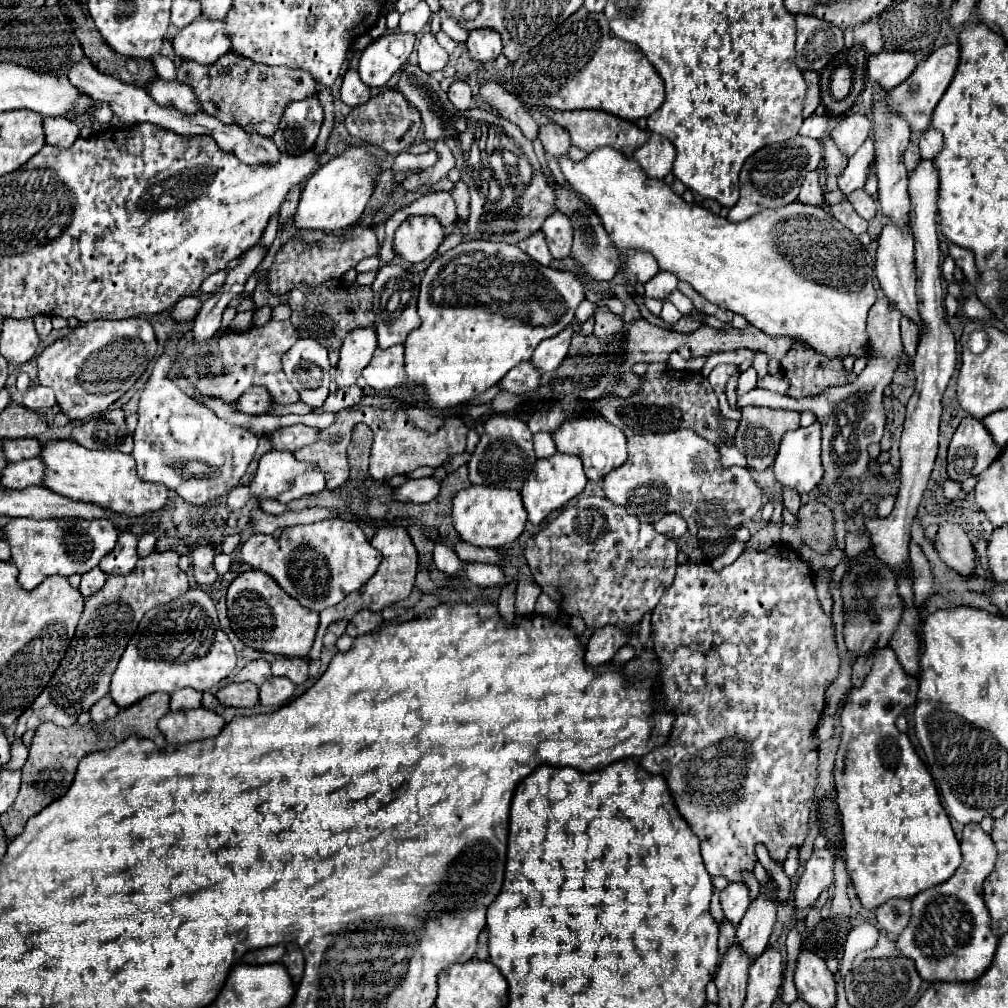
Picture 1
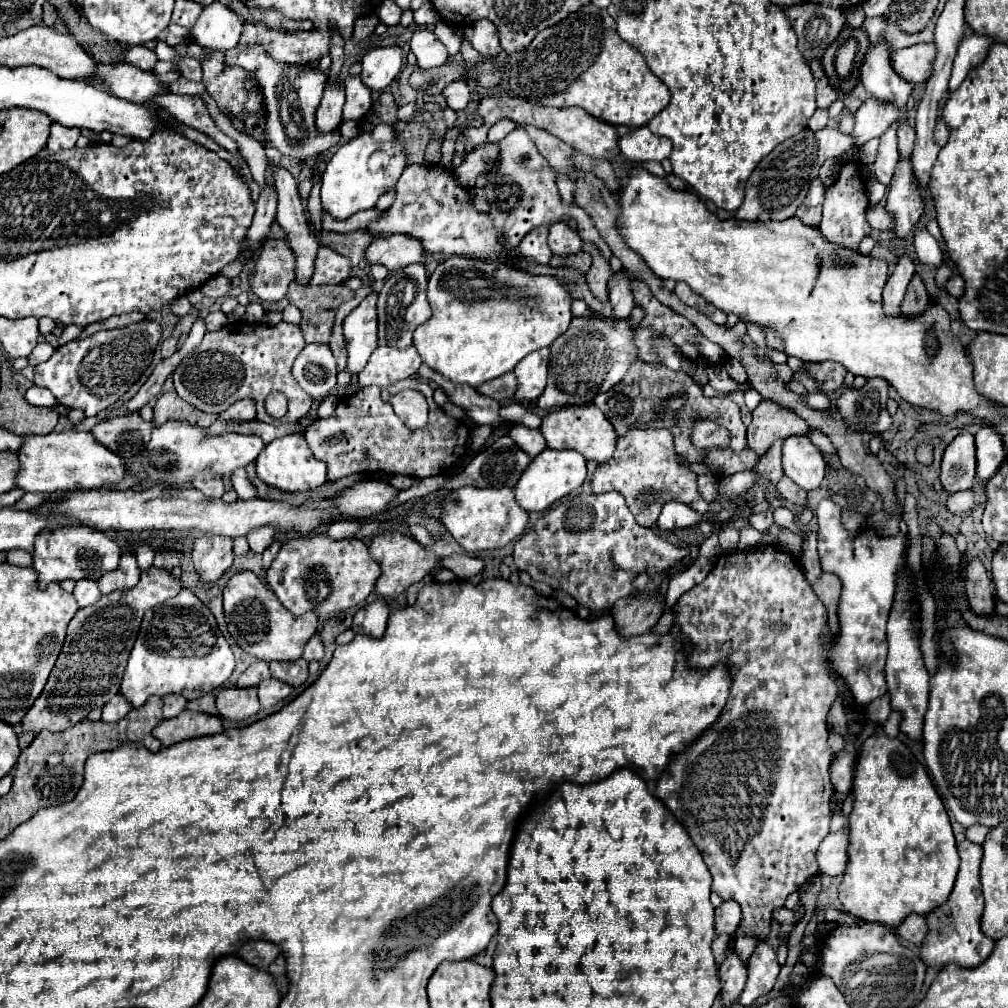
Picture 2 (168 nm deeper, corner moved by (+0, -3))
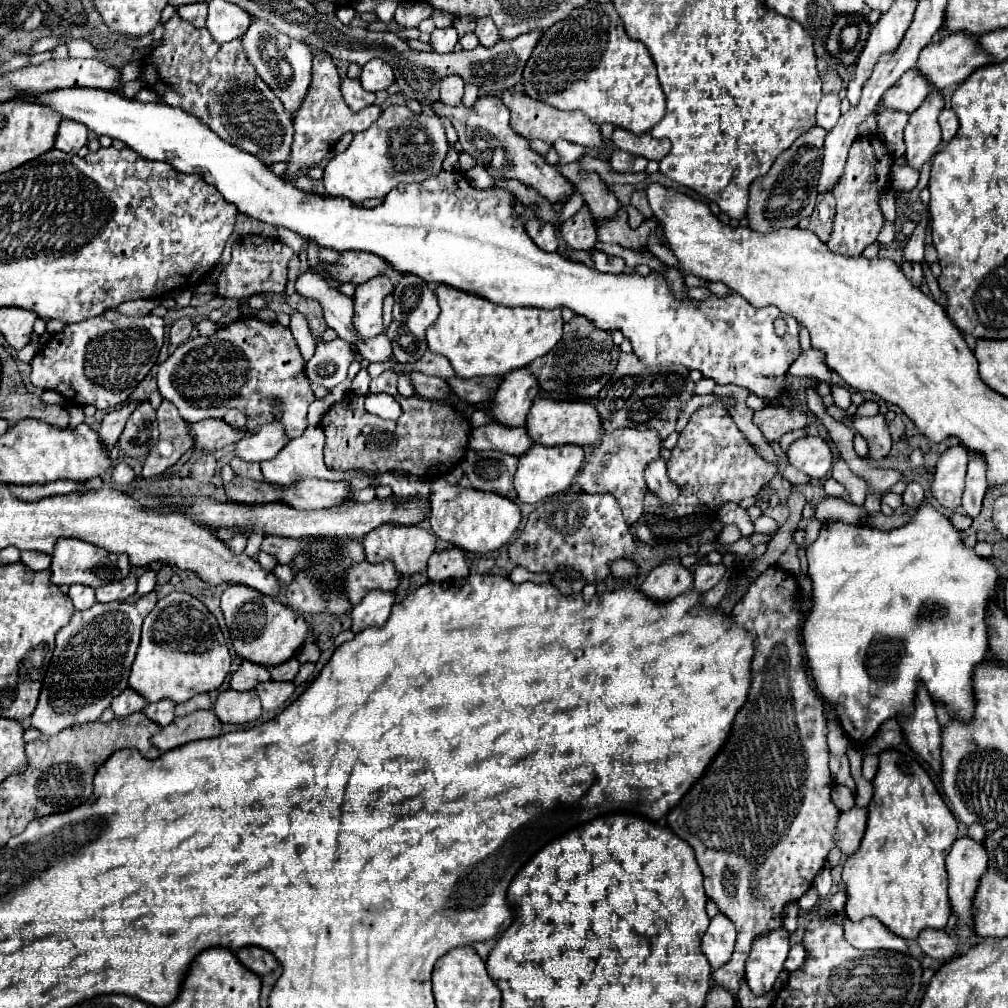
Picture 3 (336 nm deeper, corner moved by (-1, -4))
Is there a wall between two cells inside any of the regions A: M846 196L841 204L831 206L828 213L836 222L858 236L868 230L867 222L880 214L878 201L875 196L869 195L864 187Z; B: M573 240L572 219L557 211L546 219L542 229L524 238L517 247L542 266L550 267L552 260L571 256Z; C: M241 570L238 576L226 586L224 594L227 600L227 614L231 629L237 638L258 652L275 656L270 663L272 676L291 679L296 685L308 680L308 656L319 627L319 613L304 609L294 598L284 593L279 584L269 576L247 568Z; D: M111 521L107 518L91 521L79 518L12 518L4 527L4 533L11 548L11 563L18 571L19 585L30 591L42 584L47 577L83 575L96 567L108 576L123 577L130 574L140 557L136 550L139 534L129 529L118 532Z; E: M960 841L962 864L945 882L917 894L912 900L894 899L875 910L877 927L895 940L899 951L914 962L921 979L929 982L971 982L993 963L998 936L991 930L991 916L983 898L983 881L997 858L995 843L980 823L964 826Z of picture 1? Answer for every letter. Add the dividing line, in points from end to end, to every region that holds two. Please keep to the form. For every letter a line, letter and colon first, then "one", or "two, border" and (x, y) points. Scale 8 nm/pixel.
A: two, border (847, 199), (852, 207), (867, 221)
B: two, border (542, 229), (548, 251), (554, 258)
C: two, border (275, 656), (290, 657), (304, 658)
D: two, border (119, 532), (114, 547), (101, 560), (98, 566)
E: two, border (911, 900), (909, 923), (894, 939)

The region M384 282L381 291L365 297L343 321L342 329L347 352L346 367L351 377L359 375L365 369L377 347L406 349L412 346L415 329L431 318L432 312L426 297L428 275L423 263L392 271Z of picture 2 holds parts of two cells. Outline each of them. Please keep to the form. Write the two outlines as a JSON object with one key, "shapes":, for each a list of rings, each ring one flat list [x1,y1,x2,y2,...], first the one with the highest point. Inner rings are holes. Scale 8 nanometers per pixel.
{"shapes":[[[417,263,390,272,378,292,376,303,378,318,378,342,380,346,406,349,412,346,415,329,431,318,426,289,428,275,423,263]],[[378,292,365,297,355,309,345,317,342,329,346,343,346,367,349,375,359,375,365,369,378,342,378,318,376,303]]]}

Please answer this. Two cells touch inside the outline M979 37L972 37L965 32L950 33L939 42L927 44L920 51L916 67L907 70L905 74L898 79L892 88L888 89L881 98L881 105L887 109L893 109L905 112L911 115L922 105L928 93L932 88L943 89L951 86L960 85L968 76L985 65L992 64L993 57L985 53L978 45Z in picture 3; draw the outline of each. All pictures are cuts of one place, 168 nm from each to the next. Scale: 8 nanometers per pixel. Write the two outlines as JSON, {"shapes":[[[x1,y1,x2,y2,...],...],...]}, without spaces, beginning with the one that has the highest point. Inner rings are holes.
{"shapes":[[[965,32,950,33,939,42,927,44,920,51,916,68,930,81,932,88,943,89,950,88,955,84,960,85,975,70,994,62,993,57,985,53,985,50,981,49,978,43,979,37,972,37]],[[916,67,907,70,892,88,881,98,881,105,887,109,905,112,911,115,922,105,928,93,931,92,930,81]]]}

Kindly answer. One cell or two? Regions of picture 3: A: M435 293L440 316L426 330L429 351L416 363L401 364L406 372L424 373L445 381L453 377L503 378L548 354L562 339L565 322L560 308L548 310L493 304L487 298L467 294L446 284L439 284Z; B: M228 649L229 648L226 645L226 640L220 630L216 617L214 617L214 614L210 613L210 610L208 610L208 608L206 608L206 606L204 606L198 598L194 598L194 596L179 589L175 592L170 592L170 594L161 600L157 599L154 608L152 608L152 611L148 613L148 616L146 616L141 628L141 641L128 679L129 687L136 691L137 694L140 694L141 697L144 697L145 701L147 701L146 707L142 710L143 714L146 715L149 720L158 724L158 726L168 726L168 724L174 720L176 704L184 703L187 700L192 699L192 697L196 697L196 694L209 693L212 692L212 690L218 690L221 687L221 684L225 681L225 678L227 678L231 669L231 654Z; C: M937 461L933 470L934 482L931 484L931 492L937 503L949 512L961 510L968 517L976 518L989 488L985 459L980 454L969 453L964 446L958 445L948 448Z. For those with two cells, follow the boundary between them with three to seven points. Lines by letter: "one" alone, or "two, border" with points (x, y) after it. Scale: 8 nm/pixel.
A: two, border (429, 351), (443, 355), (457, 376)
B: two, border (147, 703), (166, 698), (175, 704)
C: two, border (969, 453), (964, 481), (960, 509)

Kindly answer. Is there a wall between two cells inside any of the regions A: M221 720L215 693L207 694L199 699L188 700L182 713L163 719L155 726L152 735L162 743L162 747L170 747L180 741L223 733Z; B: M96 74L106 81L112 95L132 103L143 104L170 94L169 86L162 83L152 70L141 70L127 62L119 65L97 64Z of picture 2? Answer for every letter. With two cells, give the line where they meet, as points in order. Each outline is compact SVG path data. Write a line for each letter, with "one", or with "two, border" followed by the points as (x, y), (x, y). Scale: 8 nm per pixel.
A: two, border (186, 708), (202, 712), (217, 716)
B: one

